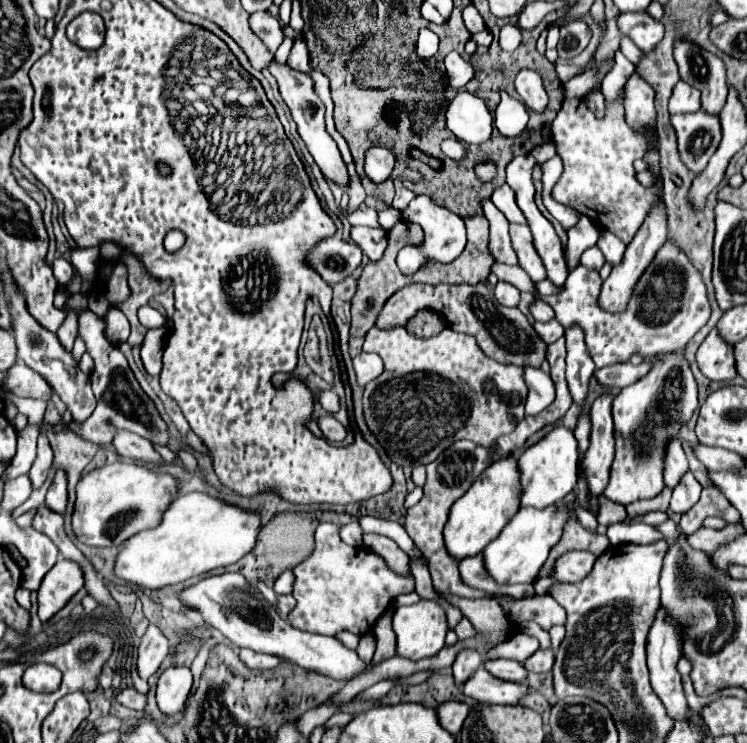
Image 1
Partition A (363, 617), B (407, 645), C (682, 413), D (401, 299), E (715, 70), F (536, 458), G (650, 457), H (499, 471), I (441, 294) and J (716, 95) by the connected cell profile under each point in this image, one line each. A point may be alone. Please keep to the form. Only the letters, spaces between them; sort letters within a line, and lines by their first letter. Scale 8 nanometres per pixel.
A
B
C G
D I
E J
F
H

